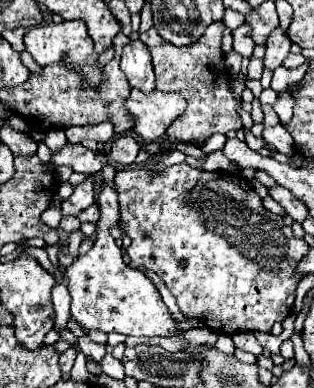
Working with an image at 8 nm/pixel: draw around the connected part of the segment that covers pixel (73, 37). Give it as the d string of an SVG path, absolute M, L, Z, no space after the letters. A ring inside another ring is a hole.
M79 19L63 21L63 23L47 23L33 27L25 33L25 47L31 53L31 57L37 61L39 67L51 65L51 63L63 63L67 69L73 69L81 75L85 75L87 81L91 81L91 87L97 87L103 79L103 69L99 67L97 59L99 55L93 49L93 39L87 33L87 25Z

